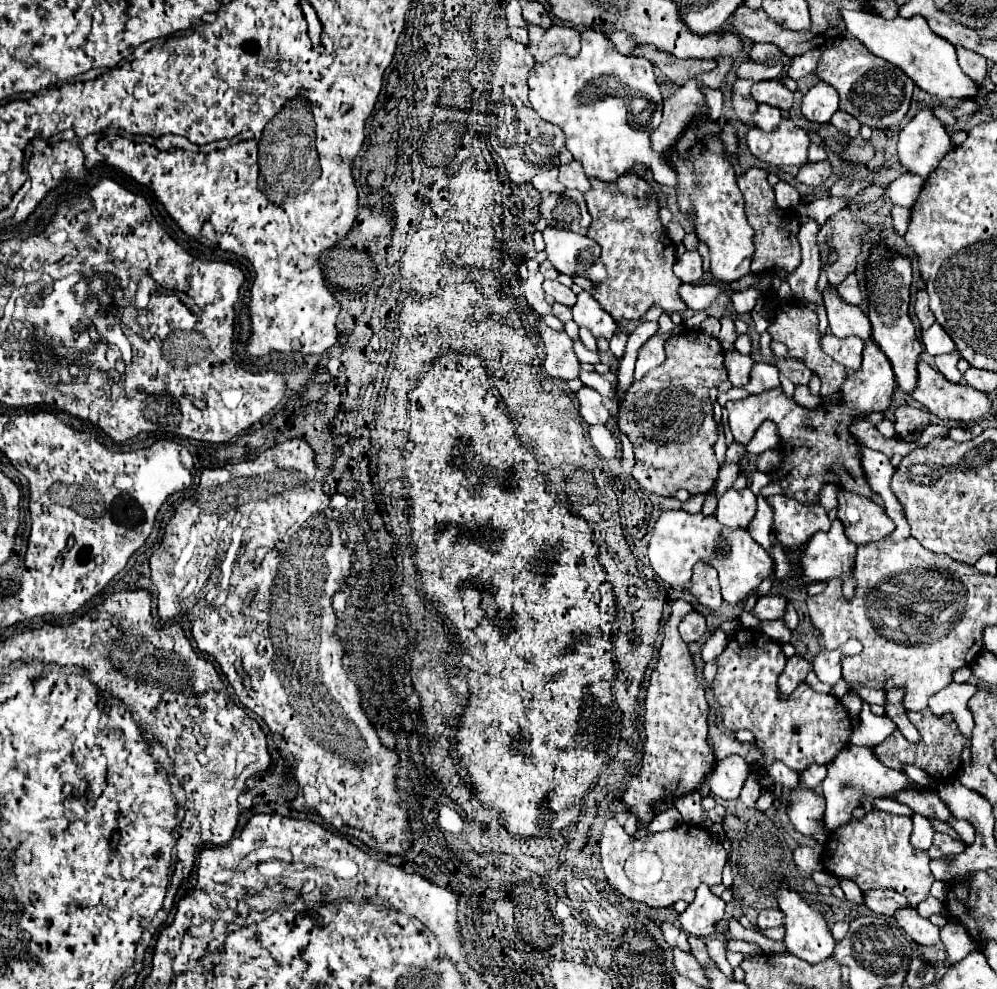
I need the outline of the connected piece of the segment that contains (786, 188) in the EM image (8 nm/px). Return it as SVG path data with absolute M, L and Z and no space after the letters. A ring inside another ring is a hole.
M777 182L775 186L775 202L779 208L797 208L799 206L799 192L787 184L787 182Z

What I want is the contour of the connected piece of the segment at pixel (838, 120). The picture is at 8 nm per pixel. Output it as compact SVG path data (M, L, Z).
M835 112L831 118L831 124L837 126L841 132L847 132L849 136L857 136L859 130L859 120L855 120L855 116L849 116L849 112Z

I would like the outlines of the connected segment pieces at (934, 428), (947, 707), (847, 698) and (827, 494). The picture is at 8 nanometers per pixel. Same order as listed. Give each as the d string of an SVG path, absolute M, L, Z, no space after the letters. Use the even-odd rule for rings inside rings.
M929 424L929 426L925 426L925 432L921 434L921 440L917 440L917 446L925 446L925 444L931 442L933 438L943 436L943 432L945 432L947 428L949 428L949 426L943 426L943 424Z
M970 682L962 684L949 684L947 688L939 690L937 694L933 694L929 698L929 708L943 716L947 712L951 712L957 720L959 732L963 736L967 736L967 740L971 740L971 732L973 732L973 714L967 710L967 702L977 692L978 688Z
M847 692L843 698L841 698L841 704L845 704L845 708L849 710L851 716L859 716L861 708L863 708L863 700L855 694L855 692Z
M825 484L819 492L819 504L829 512L831 508L837 506L837 494L839 494L837 484Z

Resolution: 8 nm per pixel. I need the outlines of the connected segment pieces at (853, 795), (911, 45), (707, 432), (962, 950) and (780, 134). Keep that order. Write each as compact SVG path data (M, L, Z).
M849 746L841 750L833 762L827 764L827 776L821 782L823 796L827 800L827 810L825 810L825 826L829 830L837 830L839 826L847 824L851 820L851 812L859 806L863 806L863 800L873 802L875 798L893 798L899 792L915 788L915 790L925 790L923 786L915 784L905 772L893 770L883 766L875 754L867 746Z
M867 6L857 10L841 10L841 16L851 36L863 42L875 56L881 56L887 62L901 68L921 90L935 94L939 98L949 98L949 96L973 98L975 96L977 84L961 72L957 64L955 46L949 44L945 38L937 36L927 26L927 20L923 16L913 16L913 18L897 16L893 20L885 20L883 16L879 16Z
M691 328L669 338L665 342L665 354L667 358L661 366L631 384L625 400L619 404L619 430L625 432L635 446L635 480L641 488L659 496L673 496L681 488L691 494L707 494L717 478L717 458L713 450L717 442L717 422L713 418L709 390L727 380L725 352L713 336L707 336L701 328Z
M947 922L941 928L941 942L945 946L947 964L957 964L957 960L963 960L969 952L973 952L973 948L977 948L967 930L957 922Z
M781 120L781 126L769 134L751 128L745 140L753 156L773 166L803 166L811 144L809 132L797 128L791 120Z

